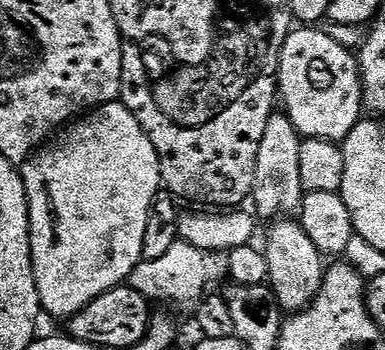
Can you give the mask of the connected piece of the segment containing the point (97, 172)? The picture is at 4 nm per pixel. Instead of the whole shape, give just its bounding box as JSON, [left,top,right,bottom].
[22,102,162,322]

